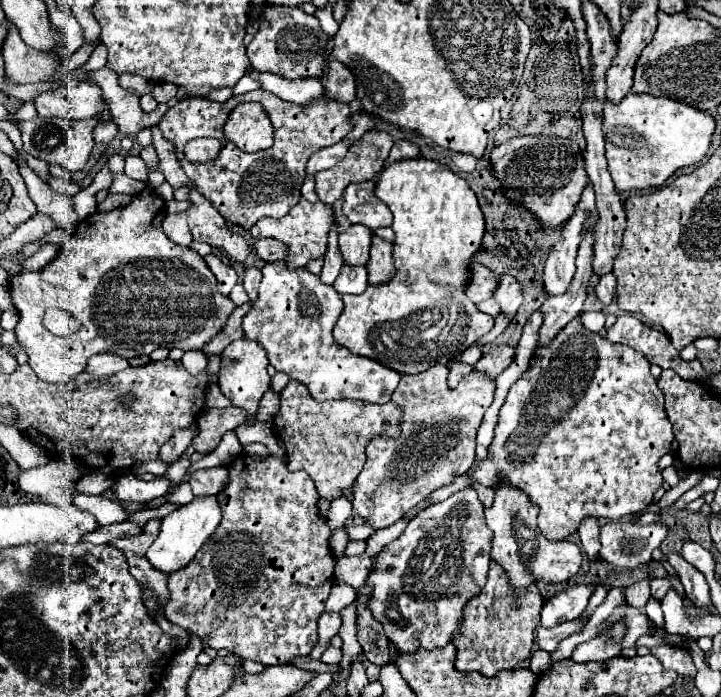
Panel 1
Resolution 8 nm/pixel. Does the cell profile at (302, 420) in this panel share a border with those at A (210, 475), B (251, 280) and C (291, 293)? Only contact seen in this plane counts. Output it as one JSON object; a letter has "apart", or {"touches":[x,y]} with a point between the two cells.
{"A":"apart","B":"apart","C":{"touches":[337,398]}}

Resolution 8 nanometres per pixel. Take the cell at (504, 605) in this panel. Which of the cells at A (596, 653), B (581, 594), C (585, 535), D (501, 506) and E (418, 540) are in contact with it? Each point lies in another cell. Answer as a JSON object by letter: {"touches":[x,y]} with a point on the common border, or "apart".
{"A":"apart","B":{"touches":[539,613]},"C":"apart","D":{"touches":[508,575]},"E":{"touches":[471,598]}}

